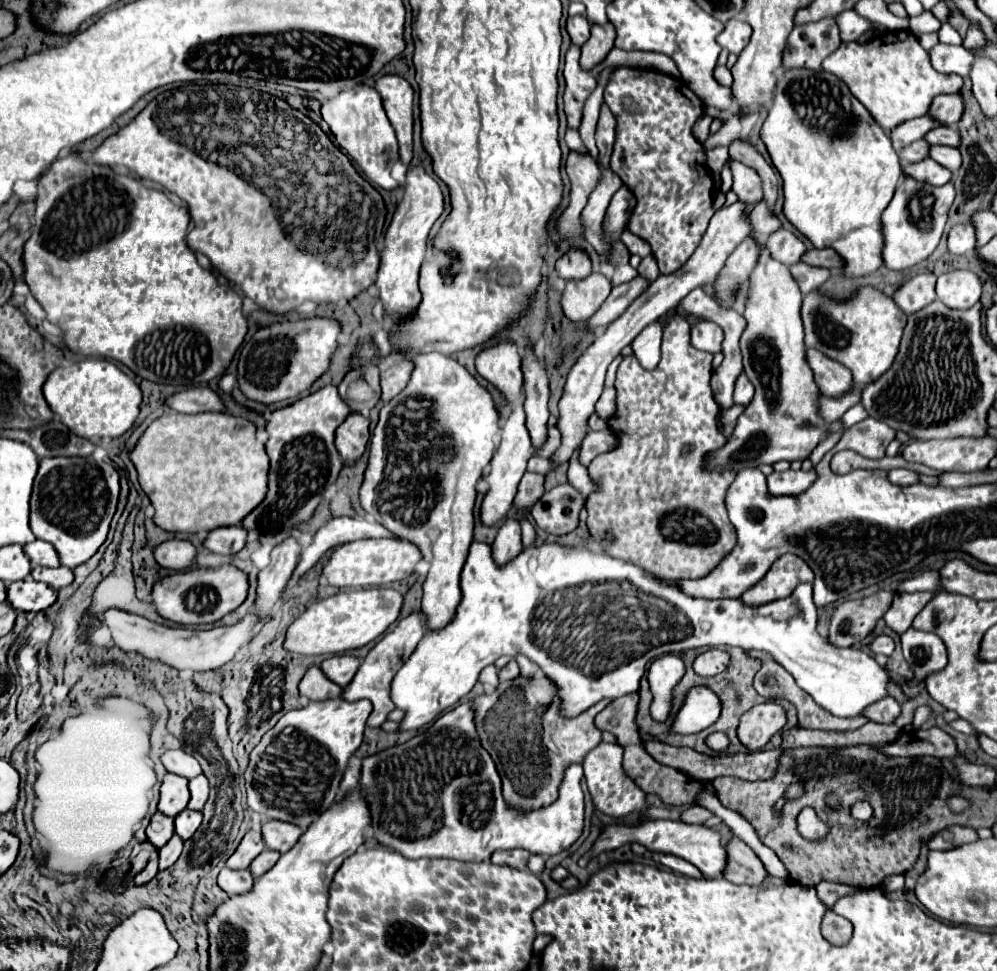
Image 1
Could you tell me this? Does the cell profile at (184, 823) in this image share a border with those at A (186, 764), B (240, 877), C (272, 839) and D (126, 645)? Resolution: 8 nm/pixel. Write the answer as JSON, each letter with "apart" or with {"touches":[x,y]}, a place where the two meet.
{"A":"apart","B":"apart","C":"apart","D":"apart"}

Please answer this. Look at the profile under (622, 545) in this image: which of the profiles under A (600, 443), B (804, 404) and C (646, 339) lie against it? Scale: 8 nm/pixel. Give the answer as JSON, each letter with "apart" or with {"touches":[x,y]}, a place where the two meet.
{"A":{"touches":[609,449]},"B":{"touches":[719,468]},"C":{"touches":[660,347]}}

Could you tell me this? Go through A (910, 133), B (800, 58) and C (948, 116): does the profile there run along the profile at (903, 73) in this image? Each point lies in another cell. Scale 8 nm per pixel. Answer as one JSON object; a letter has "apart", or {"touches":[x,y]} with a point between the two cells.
{"A":{"touches":[908,120]},"B":{"touches":[829,55]},"C":{"touches":[940,94]}}

